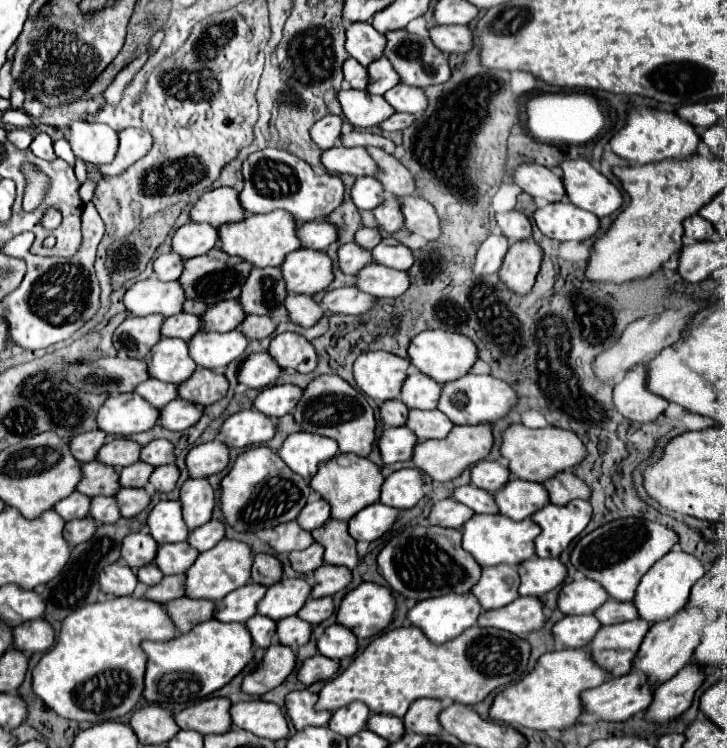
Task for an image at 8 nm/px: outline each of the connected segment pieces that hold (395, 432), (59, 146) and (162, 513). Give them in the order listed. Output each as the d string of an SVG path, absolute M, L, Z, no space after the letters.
M406 425L404 427L384 429L384 433L382 433L380 441L378 441L384 463L408 461L412 457L416 441L418 441L418 437Z
M66 138L59 139L53 144L54 151L57 157L65 160L73 168L75 166L76 157Z
M160 501L148 515L150 535L158 543L176 543L188 539L188 527L182 519L182 509L178 501Z

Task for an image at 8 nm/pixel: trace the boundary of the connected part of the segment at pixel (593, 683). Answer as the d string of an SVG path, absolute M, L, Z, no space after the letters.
M564 649L544 653L538 659L538 665L518 683L500 691L492 703L490 719L512 725L512 727L528 727L534 731L548 729L566 729L578 725L580 715L584 713L580 693L590 687L598 687L608 679L608 673L600 669L588 657L588 649Z

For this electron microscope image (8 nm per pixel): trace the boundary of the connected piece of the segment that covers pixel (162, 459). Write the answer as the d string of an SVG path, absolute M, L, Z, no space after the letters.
M156 439L150 445L142 447L140 459L144 463L150 463L154 467L160 467L160 465L168 465L170 463L172 453L174 453L174 445L168 439Z

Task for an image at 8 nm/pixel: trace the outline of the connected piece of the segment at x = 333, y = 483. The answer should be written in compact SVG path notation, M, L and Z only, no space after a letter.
M338 453L336 457L332 457L332 461L326 461L324 465L320 465L316 477L312 477L312 481L310 481L310 487L314 491L318 491L322 495L322 499L326 499L330 503L334 519L348 521L360 509L364 509L380 499L382 483L384 483L384 475L380 473L380 467L376 463L372 463L370 459L360 457L360 455Z

